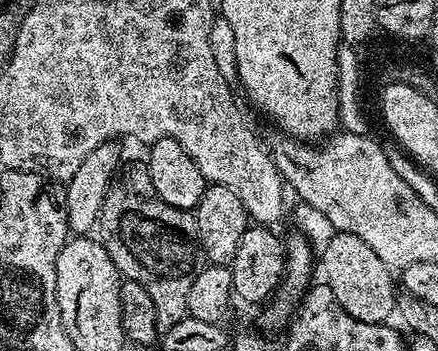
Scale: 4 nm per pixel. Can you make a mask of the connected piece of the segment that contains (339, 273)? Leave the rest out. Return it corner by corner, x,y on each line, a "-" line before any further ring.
336,232
331,238
331,240
329,240
329,244
327,244
327,246
321,249
319,254
319,266
321,272
323,268
323,272
325,274
323,278
325,283
327,283
328,286
330,286
330,289
333,290
334,297
335,299
337,299
338,304
341,306
343,310
345,310
346,313
349,314
350,317
357,318
357,320
361,322
369,322
370,324
383,324
386,323
391,318
389,317
390,315
391,316
394,315
394,312
396,311
397,308
397,286
396,283
395,286
393,284
392,276
394,275
392,269
390,269
387,265
385,265
383,260
381,260
381,258
379,258
379,256
377,256
377,254
373,252
373,248
371,248
371,246
365,244
365,242
363,242
363,240
361,240
361,238
359,238
358,236
355,236
355,234

